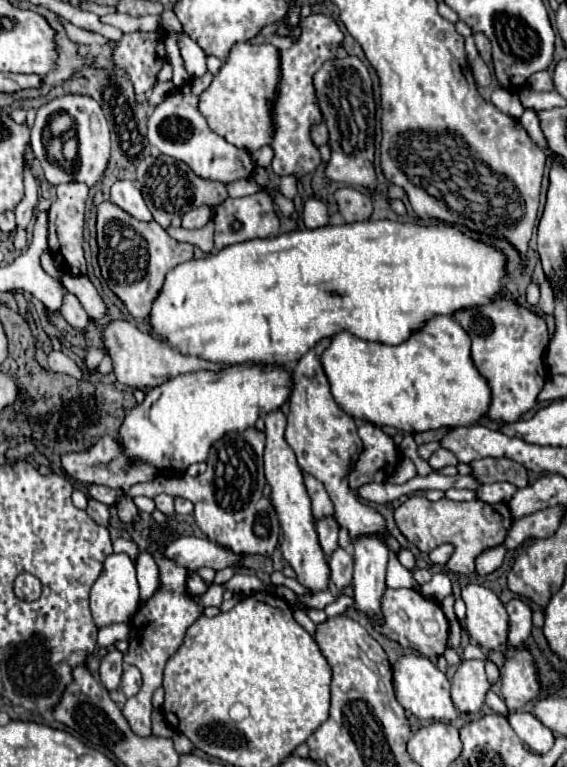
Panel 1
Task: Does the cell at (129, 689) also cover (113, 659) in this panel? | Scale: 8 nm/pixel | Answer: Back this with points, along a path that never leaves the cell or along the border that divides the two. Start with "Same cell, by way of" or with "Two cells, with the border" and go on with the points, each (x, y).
Two cells, with the border (119, 690), (123, 670), (126, 665)

